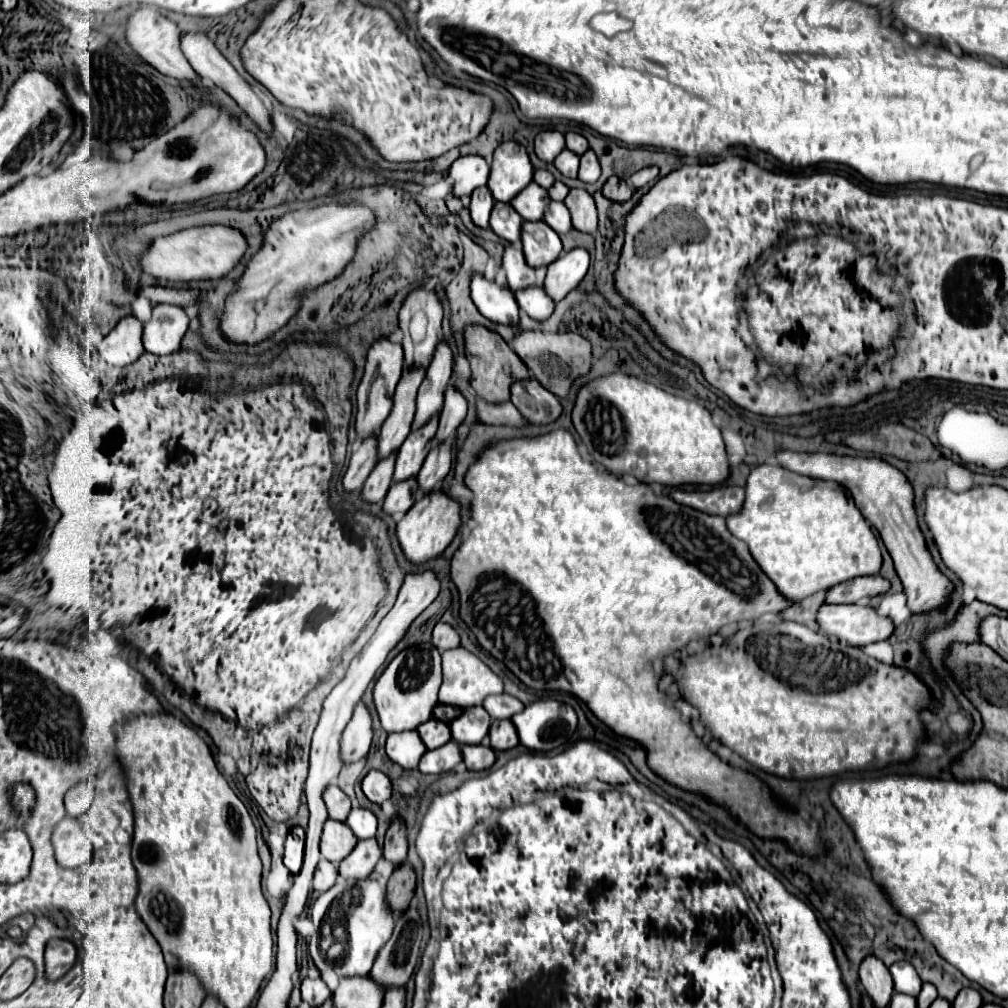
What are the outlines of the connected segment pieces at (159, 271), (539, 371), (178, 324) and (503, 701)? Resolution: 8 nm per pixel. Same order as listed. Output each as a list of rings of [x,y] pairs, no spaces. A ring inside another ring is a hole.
[[[226,225],[192,227],[156,239],[146,249],[146,261],[142,261],[142,269],[152,277],[164,281],[220,279],[240,263],[246,251],[248,251],[248,241],[234,227],[226,227]]]
[[[524,331],[514,339],[514,351],[528,365],[532,375],[556,397],[566,397],[574,379],[586,375],[592,367],[592,347],[578,333]]]
[[[156,305],[152,319],[144,325],[144,347],[154,355],[168,355],[180,349],[180,341],[188,331],[190,317],[178,305]]]
[[[500,693],[486,697],[484,709],[490,713],[492,719],[510,719],[514,713],[520,713],[524,709],[524,703],[508,693]]]

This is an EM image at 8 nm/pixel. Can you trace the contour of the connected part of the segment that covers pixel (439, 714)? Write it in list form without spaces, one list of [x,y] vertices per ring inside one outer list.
[[[436,705],[434,709],[434,719],[444,723],[450,723],[454,721],[454,717],[460,717],[460,715],[462,715],[462,709],[454,709],[452,705]]]

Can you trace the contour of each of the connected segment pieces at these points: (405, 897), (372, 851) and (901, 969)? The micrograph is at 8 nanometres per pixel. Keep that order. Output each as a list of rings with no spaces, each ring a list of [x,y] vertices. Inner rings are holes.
[[[402,863],[394,869],[390,881],[388,881],[388,903],[394,911],[406,911],[410,905],[410,899],[416,889],[416,871]]]
[[[374,837],[366,841],[358,841],[354,851],[340,863],[340,875],[346,879],[350,877],[364,879],[374,871],[380,857],[382,857],[382,849],[378,847]]]
[[[898,961],[890,967],[890,975],[894,979],[894,989],[898,993],[906,993],[912,997],[918,997],[922,981],[918,977],[918,973],[914,971],[914,967],[908,961]]]

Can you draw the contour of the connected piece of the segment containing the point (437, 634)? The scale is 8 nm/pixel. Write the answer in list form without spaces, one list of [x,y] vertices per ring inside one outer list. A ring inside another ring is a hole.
[[[438,621],[434,627],[434,635],[432,635],[432,643],[438,647],[438,651],[446,651],[446,649],[454,649],[460,645],[460,635],[454,631],[454,627],[450,627],[448,623]]]

